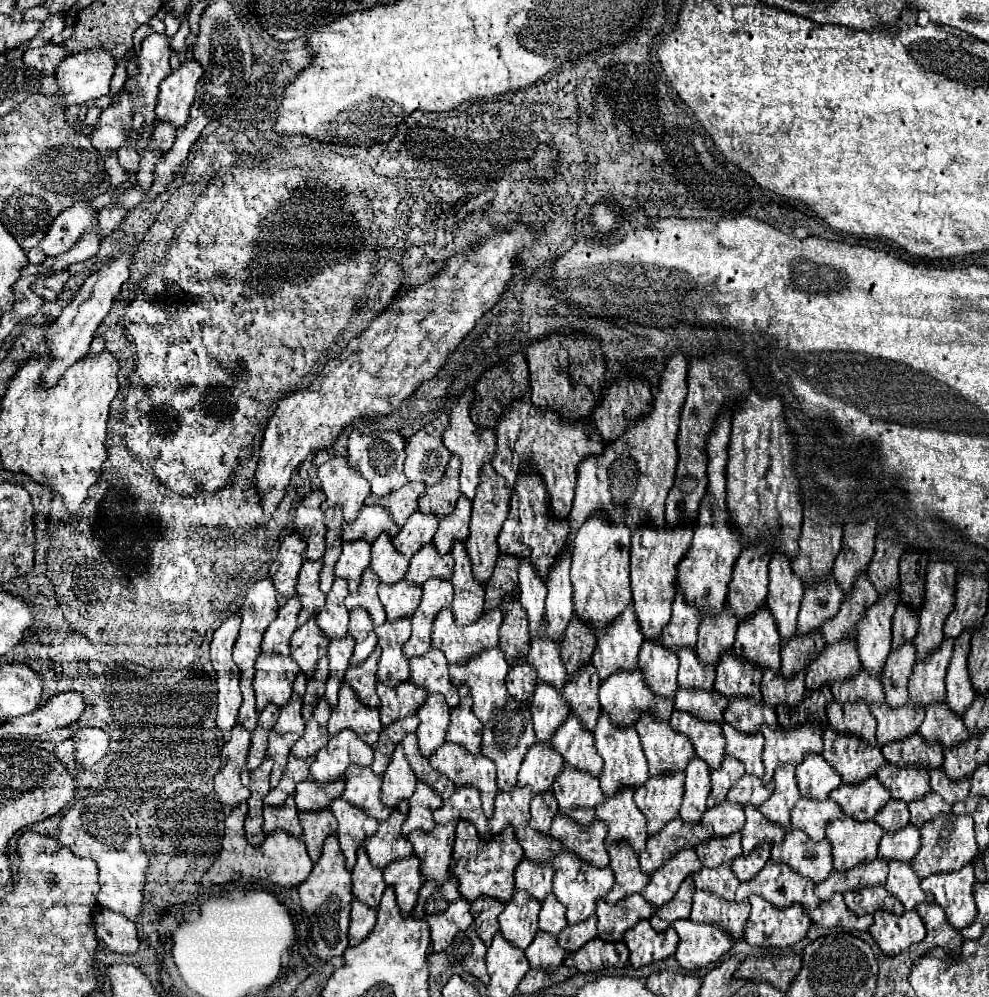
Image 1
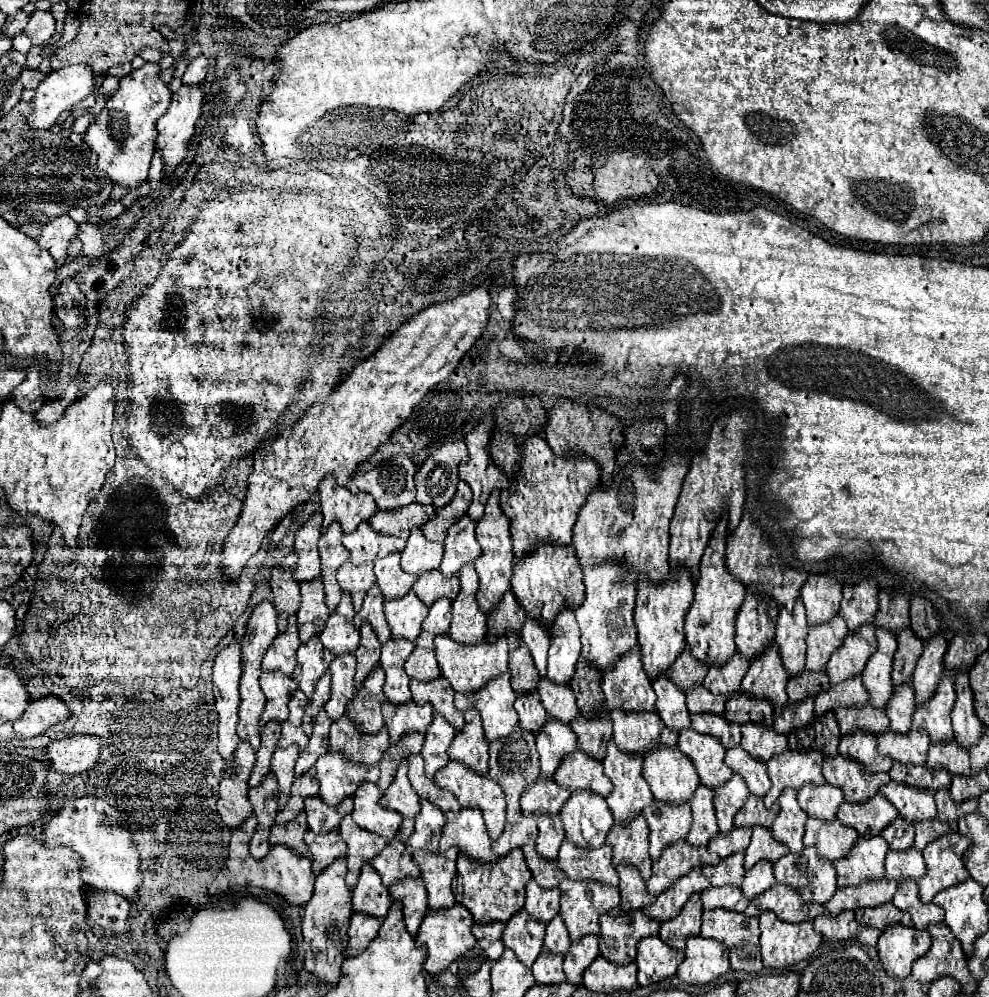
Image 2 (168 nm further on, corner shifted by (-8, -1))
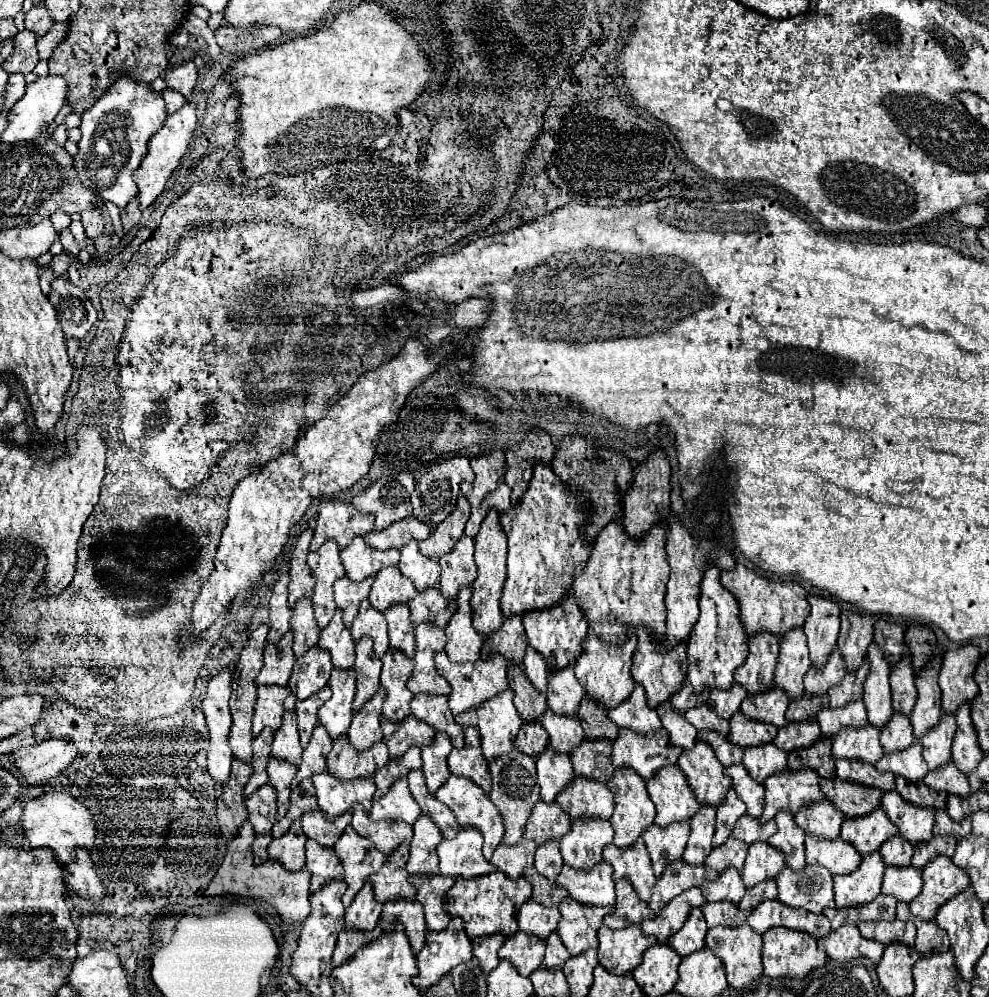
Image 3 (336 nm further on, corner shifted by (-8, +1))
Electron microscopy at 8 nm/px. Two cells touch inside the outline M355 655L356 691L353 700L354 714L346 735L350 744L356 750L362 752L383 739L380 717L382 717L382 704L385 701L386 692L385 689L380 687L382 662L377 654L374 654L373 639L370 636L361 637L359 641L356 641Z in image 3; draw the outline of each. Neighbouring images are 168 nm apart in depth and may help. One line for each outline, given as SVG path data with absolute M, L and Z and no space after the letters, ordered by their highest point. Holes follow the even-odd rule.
M370 636L356 641L355 655L356 691L353 709L357 711L380 688L382 662L377 654L374 654L373 639Z
M380 687L375 691L373 697L365 702L364 706L354 711L352 722L346 735L350 744L359 752L369 749L370 746L383 739L380 717L382 717L382 704L385 698L385 689Z

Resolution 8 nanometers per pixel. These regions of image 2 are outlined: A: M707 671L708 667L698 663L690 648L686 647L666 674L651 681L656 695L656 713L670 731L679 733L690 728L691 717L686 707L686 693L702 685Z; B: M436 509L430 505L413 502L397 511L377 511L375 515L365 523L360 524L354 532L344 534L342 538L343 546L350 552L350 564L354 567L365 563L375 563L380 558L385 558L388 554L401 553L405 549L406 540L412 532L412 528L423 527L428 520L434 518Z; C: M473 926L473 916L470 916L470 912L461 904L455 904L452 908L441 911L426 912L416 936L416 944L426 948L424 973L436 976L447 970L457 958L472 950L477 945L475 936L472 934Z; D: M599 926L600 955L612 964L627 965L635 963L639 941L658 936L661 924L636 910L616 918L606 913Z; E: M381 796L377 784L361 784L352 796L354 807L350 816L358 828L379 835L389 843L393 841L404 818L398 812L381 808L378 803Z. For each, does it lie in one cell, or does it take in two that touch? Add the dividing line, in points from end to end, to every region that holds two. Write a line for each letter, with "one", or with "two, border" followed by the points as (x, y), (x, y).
A: two, border (666, 674), (667, 678), (685, 693)
B: two, border (369, 521), (368, 524), (374, 531), (392, 535), (405, 541)
C: one
D: one
E: one

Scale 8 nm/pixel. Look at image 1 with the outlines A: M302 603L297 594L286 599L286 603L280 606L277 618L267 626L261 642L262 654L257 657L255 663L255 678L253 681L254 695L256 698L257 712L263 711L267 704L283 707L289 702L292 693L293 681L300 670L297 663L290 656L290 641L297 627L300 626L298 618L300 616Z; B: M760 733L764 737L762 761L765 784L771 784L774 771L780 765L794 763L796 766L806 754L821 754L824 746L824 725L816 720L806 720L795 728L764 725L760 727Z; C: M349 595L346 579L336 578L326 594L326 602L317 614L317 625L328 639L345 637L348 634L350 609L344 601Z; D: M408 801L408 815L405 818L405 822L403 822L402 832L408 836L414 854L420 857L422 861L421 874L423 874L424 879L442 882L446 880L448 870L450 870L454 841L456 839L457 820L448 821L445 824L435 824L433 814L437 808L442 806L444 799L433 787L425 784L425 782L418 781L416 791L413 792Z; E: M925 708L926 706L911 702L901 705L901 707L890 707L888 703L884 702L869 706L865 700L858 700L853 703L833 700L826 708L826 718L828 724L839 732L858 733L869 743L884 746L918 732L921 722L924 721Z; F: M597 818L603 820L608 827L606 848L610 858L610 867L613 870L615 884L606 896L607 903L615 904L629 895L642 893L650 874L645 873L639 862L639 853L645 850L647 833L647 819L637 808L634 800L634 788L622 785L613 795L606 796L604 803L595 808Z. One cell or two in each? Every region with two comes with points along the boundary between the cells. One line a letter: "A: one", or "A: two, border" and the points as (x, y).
A: two, border (262, 653), (279, 652), (289, 655)
B: one
C: one
D: two, border (436, 824), (427, 831), (415, 829), (408, 836)
E: two, border (870, 706), (870, 712), (876, 721), (876, 743)
F: two, border (607, 845), (614, 840), (625, 840), (637, 854)

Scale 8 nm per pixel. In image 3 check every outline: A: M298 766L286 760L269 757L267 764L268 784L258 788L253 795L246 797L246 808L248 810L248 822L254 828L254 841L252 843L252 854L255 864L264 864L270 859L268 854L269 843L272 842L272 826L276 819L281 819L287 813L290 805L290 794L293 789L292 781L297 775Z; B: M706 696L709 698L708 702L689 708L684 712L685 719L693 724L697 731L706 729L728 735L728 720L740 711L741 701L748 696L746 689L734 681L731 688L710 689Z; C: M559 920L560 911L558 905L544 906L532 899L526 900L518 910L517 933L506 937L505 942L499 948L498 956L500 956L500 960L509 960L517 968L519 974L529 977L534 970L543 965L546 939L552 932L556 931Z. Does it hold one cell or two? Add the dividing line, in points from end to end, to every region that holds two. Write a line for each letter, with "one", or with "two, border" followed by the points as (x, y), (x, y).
A: two, border (267, 784), (274, 789), (276, 794), (276, 818)
B: two, border (708, 702), (709, 706), (727, 721)
C: two, border (518, 930), (521, 929), (532, 933), (545, 941)

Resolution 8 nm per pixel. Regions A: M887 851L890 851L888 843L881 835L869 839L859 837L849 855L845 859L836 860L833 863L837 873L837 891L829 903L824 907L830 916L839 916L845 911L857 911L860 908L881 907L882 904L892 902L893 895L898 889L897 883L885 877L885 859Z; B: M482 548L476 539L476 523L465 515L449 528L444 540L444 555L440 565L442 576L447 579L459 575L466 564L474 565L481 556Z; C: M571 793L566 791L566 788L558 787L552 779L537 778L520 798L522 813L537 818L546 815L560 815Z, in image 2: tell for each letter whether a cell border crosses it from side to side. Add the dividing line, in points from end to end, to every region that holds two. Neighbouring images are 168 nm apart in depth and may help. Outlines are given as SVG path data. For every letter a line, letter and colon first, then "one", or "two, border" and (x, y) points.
A: two, border (883, 877), (860, 883), (856, 886), (838, 888)
B: one
C: one

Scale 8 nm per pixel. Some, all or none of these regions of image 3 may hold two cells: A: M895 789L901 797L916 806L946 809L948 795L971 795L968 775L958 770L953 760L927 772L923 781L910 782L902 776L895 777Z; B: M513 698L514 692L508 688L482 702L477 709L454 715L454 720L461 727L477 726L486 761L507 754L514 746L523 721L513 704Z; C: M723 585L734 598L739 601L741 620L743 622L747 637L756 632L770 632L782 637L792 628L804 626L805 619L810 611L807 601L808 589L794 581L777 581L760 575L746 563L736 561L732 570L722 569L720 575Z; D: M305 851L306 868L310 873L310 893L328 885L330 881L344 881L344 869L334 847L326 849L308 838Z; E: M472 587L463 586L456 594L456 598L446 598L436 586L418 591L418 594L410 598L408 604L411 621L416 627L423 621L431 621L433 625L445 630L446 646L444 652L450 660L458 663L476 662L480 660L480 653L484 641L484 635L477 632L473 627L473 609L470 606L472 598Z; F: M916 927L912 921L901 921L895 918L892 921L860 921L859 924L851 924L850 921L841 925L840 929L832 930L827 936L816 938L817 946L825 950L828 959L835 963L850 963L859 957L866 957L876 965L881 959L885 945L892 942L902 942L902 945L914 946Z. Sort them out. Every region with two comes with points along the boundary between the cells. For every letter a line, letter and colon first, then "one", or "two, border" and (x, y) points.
A: two, border (921, 781), (928, 787), (941, 790), (947, 795)
B: one
C: one
D: one
E: two, border (456, 598), (456, 608), (448, 619), (445, 628)
F: two, border (857, 924), (858, 932), (863, 937), (878, 940), (884, 945)

